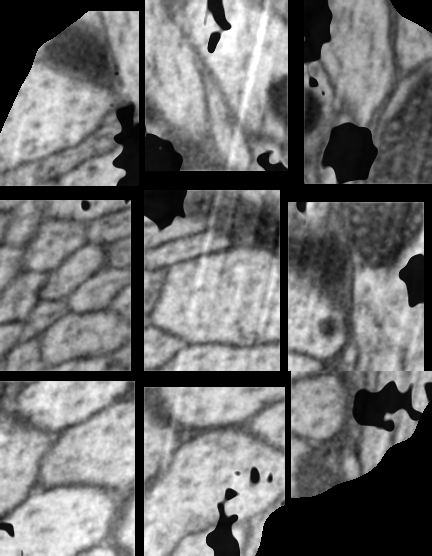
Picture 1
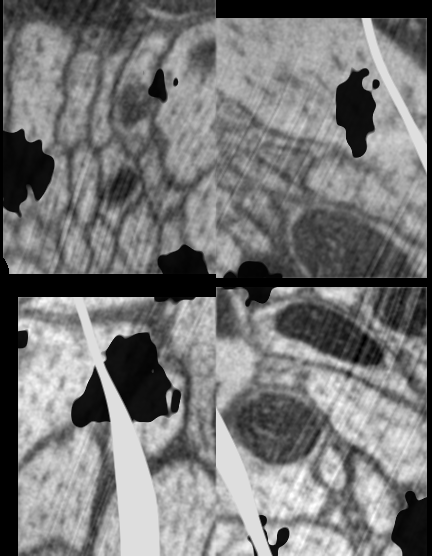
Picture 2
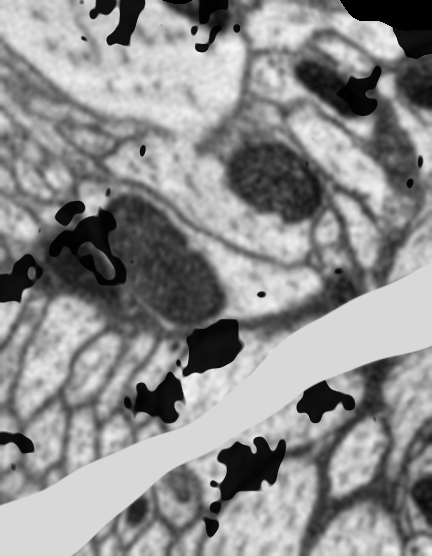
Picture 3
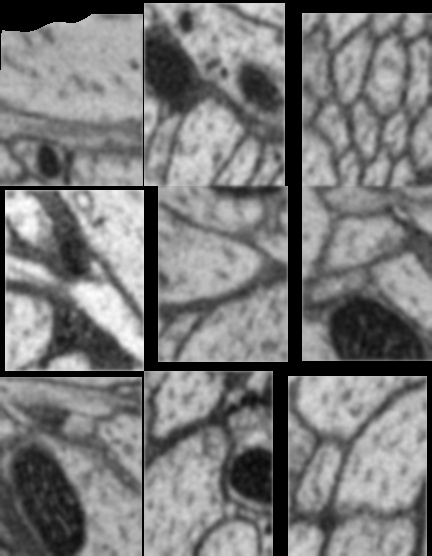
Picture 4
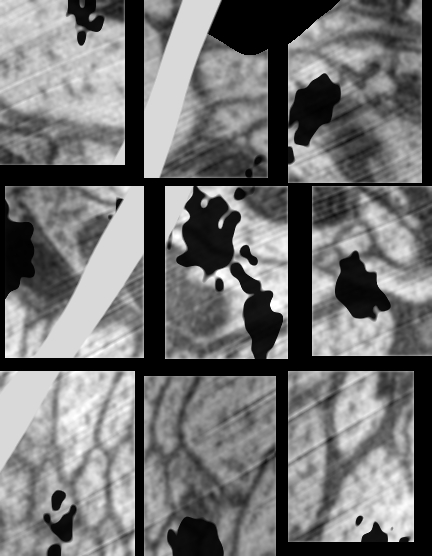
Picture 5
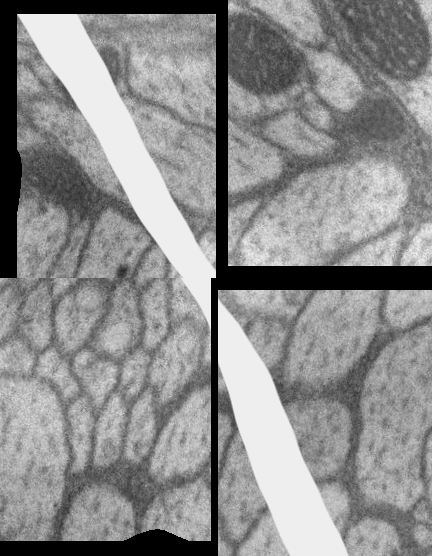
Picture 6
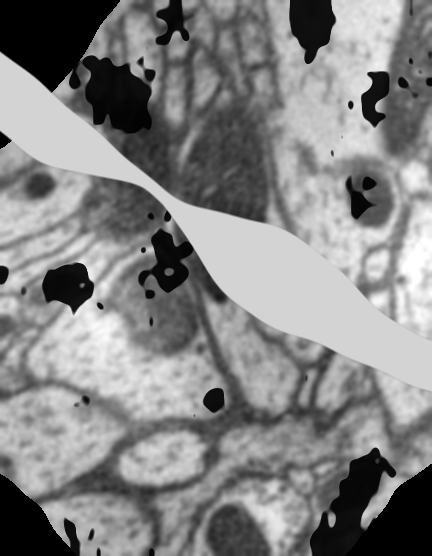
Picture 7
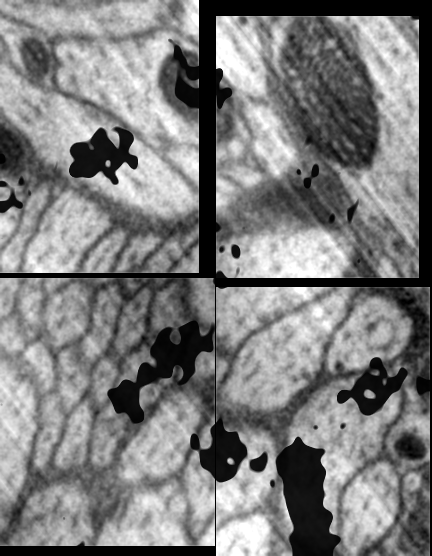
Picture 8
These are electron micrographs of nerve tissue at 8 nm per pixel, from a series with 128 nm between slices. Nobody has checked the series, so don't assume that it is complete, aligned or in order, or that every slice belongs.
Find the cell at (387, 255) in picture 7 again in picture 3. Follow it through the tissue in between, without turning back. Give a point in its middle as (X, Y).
(328, 231)

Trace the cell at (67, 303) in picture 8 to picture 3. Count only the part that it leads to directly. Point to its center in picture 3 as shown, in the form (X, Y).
(46, 435)

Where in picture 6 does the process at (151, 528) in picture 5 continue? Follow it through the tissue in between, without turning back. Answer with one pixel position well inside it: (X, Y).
(157, 301)

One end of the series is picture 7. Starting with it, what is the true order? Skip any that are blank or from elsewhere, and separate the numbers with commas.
7, 2, 3, 5, 4, 6, 8, 1

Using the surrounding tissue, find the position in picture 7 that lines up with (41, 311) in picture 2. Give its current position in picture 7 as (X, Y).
(210, 306)

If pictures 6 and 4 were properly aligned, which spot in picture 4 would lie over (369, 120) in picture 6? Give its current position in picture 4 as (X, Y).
(31, 232)

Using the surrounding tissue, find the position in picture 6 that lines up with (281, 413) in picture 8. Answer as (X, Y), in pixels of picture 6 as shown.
(355, 361)

